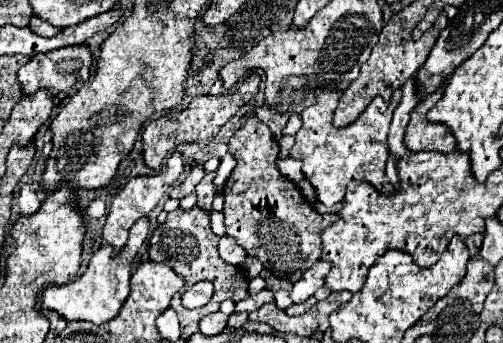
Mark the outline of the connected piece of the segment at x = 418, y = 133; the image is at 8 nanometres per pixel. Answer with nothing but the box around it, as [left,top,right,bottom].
[405,85,455,154]

